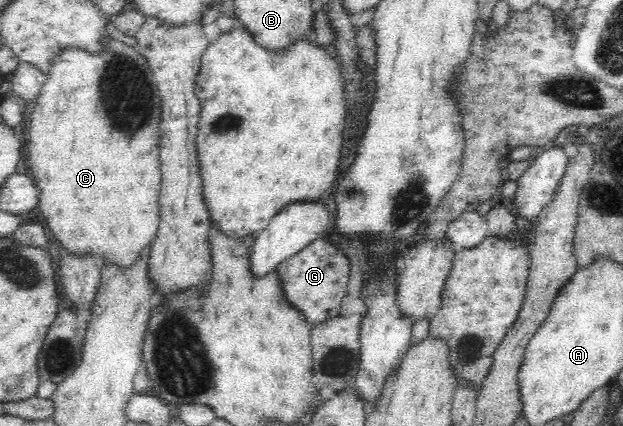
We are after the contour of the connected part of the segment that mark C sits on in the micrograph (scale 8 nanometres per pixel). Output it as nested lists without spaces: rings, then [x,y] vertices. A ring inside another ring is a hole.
[[[111,37],[100,42],[101,48],[94,53],[79,47],[59,47],[50,58],[50,65],[46,72],[46,81],[42,84],[37,98],[29,104],[26,123],[29,130],[29,176],[34,180],[39,191],[38,209],[47,219],[47,224],[53,236],[65,250],[76,254],[93,254],[102,257],[103,261],[115,261],[121,267],[128,267],[139,252],[156,237],[159,225],[159,194],[162,177],[160,173],[160,120],[161,101],[160,92],[151,65],[138,51]]]

